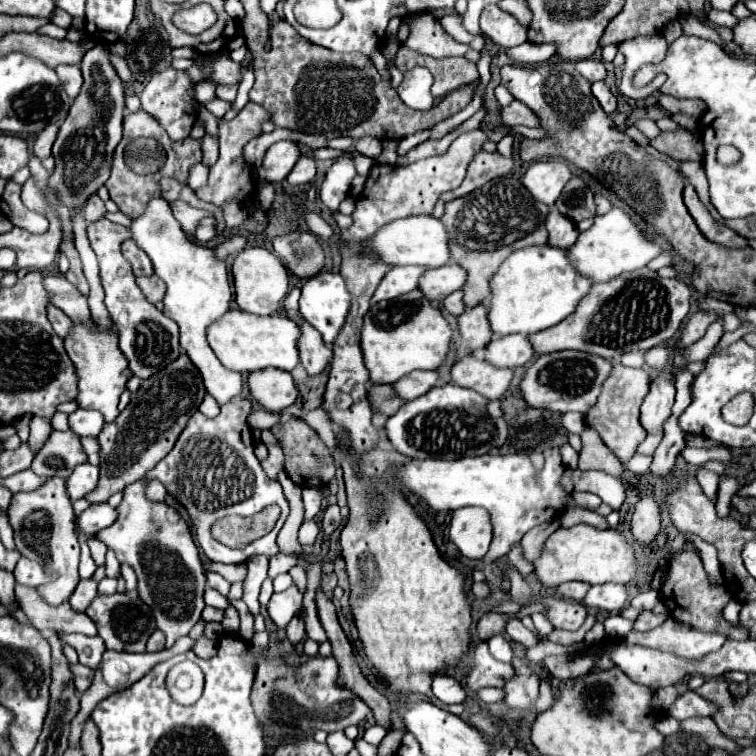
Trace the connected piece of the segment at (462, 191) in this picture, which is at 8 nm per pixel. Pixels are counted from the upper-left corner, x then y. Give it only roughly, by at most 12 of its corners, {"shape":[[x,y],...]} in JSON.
{"shape":[[477,153],[461,187],[443,193],[431,215],[439,219],[445,203],[465,197],[513,169],[513,157]]}

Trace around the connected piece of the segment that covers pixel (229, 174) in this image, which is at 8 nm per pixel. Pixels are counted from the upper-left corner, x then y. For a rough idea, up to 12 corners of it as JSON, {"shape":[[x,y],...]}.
{"shape":[[251,103],[219,120],[221,155],[209,169],[201,201],[223,209],[247,203],[255,183],[243,149],[271,121]]}

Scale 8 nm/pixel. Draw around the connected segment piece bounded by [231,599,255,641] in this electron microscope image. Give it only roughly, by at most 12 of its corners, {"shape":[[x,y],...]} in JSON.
{"shape":[[243,599],[231,604],[240,616],[239,634],[250,641],[255,634],[254,617]]}

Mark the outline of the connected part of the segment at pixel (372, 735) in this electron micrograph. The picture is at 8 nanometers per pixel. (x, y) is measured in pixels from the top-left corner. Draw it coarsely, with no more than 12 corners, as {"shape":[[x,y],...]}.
{"shape":[[381,725],[365,729],[363,739],[377,747],[387,731]]}

